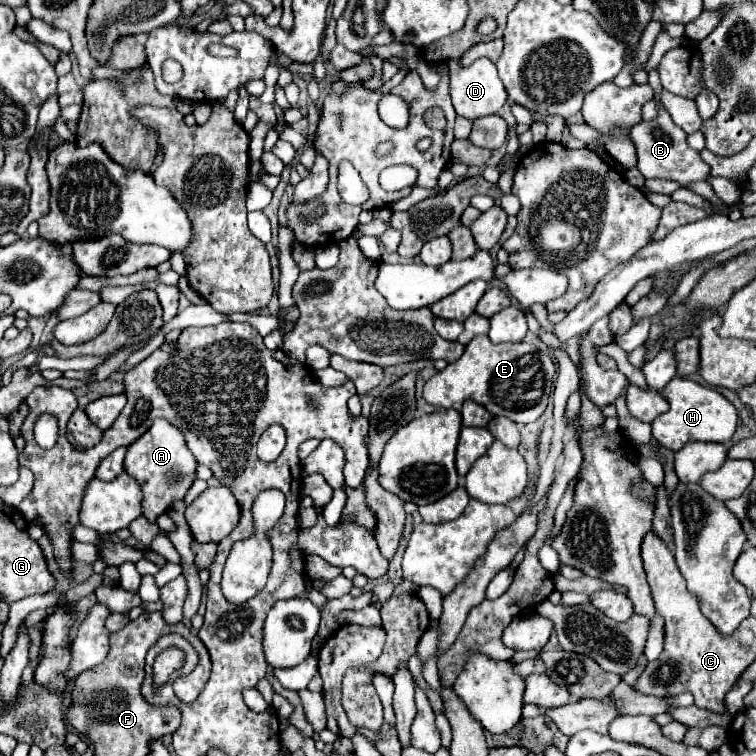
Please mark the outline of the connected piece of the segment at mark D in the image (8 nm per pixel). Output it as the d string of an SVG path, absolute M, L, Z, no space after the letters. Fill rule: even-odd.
M481 58L475 60L471 66L463 68L457 66L457 62L449 62L449 70L451 70L451 100L455 106L455 112L459 116L465 116L469 120L481 118L481 116L489 116L489 114L497 114L499 108L505 104L507 100L507 92L497 76L497 68L491 60Z

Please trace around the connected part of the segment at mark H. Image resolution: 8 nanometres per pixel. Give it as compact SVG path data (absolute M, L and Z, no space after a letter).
M675 376L663 390L663 396L669 402L669 410L661 416L657 416L651 424L653 428L653 438L677 452L683 448L685 442L691 440L701 440L701 442L717 442L717 444L727 444L733 438L735 426L737 426L737 410L735 406L721 396L717 390L709 388L709 386L701 386L689 378L679 378Z

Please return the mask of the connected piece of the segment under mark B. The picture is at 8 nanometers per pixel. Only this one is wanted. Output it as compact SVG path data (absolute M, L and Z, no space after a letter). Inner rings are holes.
M661 106L661 112L657 120L653 122L641 122L633 126L631 130L631 140L637 148L637 158L639 158L639 170L645 178L661 178L661 180L673 180L679 184L679 188L689 188L693 182L701 182L709 178L709 164L705 164L699 156L697 150L693 150L687 144L687 134L683 128L673 124L671 116L665 112Z

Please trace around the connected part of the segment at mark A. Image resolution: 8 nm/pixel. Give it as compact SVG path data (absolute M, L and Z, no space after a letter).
M163 418L155 420L153 426L127 448L125 456L125 472L141 484L143 490L141 510L143 516L151 522L155 522L159 514L165 514L173 500L185 496L191 482L195 480L195 468L197 462L189 452L189 448L185 446L183 434Z

